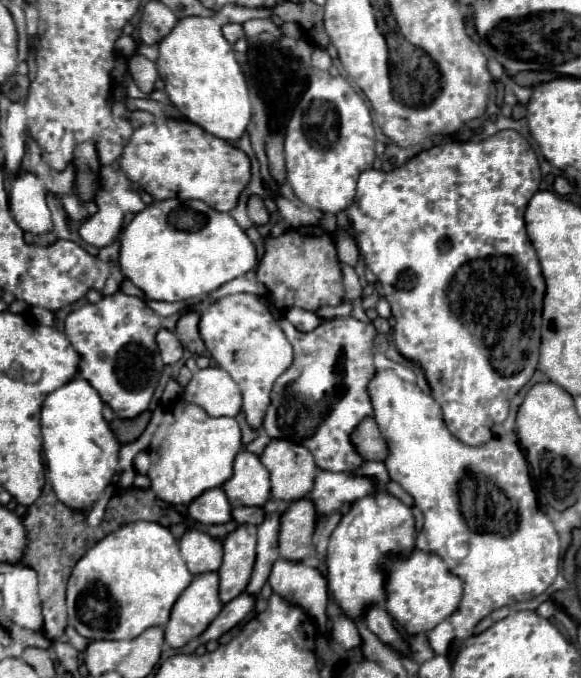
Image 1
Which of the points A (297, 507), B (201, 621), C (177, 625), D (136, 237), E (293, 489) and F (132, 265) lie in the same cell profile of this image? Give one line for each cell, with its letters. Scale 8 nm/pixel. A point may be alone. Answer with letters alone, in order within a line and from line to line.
A
B C
D F
E

